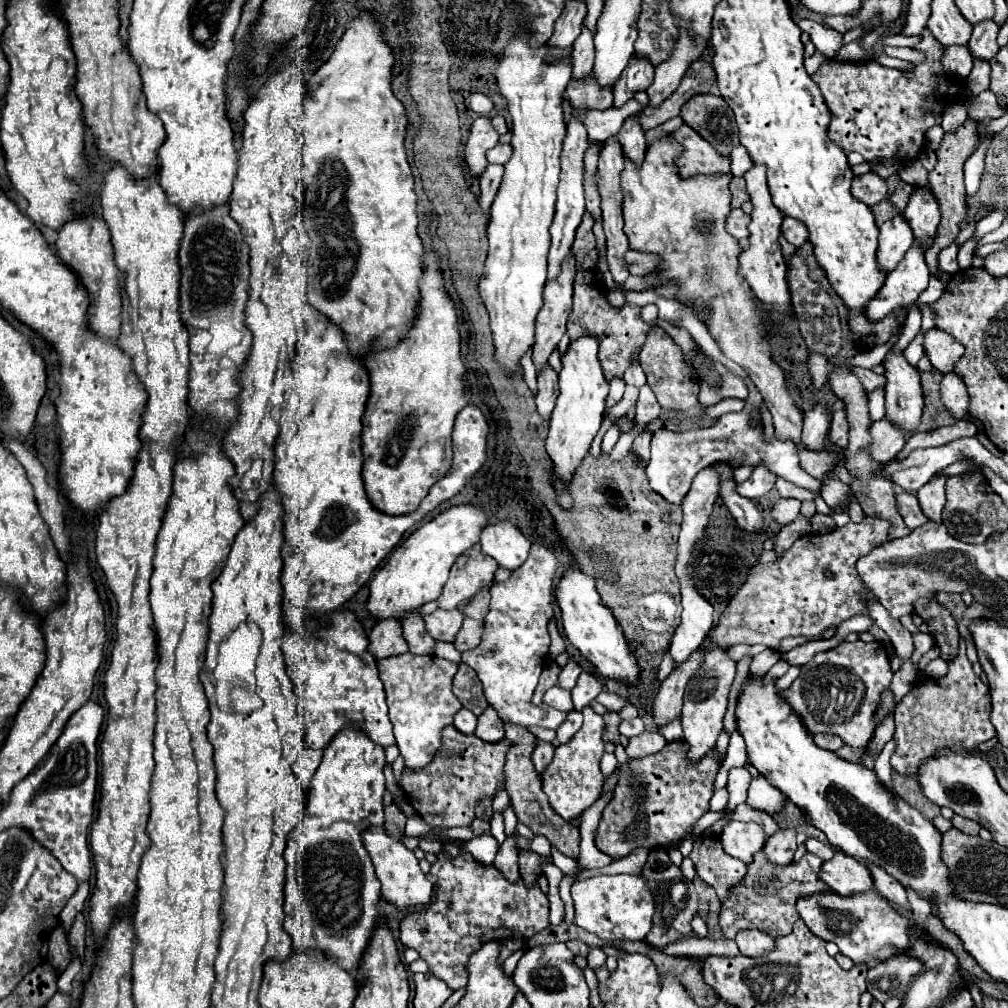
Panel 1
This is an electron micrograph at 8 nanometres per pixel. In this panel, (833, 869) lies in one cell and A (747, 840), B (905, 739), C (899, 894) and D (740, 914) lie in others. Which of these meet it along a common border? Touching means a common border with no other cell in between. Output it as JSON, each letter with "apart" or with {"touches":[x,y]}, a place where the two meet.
{"A":"apart","B":"apart","C":{"touches":[871,875]},"D":{"touches":[822,879]}}

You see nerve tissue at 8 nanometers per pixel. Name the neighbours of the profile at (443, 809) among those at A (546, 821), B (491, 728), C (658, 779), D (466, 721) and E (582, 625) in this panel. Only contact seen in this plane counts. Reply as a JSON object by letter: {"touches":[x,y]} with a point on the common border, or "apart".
{"A":{"touches":[505,759]},"B":{"touches":[488,741]},"C":"apart","D":{"touches":[461,732]},"E":"apart"}

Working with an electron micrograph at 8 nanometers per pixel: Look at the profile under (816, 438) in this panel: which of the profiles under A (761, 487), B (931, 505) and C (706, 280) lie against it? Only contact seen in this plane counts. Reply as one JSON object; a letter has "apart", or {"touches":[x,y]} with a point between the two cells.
{"A":"apart","B":"apart","C":{"touches":[801,438]}}

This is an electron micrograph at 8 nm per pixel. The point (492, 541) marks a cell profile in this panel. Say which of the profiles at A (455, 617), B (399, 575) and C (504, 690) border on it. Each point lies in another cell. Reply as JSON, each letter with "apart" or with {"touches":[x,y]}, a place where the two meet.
{"A":"apart","B":{"touches":[480,533]},"C":{"touches":[526,559]}}

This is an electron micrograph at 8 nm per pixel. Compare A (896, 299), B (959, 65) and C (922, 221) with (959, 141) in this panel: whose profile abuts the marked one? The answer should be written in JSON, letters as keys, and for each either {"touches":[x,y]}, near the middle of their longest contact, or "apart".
{"A":{"touches":[926,264]},"B":"apart","C":{"touches":[939,215]}}

